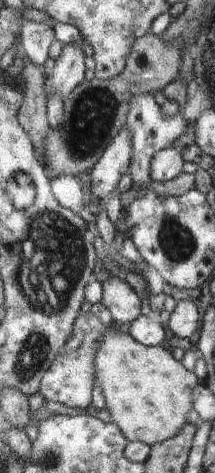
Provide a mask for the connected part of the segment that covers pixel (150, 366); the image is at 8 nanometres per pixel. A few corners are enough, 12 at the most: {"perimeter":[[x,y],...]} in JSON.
{"perimeter":[[110,327],[105,409],[129,442],[175,437],[198,379],[166,345]]}

